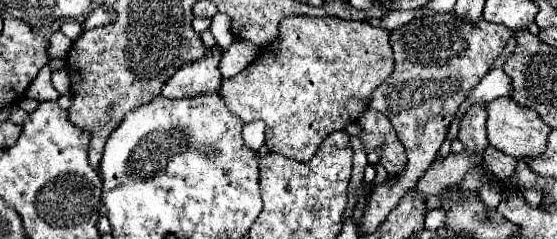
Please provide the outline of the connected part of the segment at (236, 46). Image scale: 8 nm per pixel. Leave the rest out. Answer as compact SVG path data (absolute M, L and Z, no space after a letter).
M233 41L229 45L229 49L223 51L221 63L219 63L219 71L223 77L233 77L237 75L237 71L243 71L247 65L251 65L251 61L257 59L257 47L253 47L251 43L245 41Z

